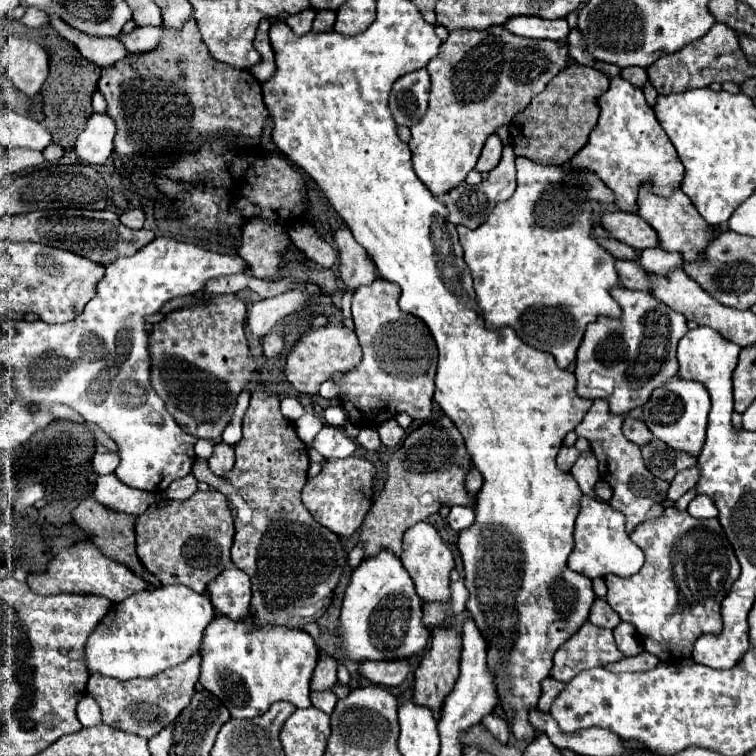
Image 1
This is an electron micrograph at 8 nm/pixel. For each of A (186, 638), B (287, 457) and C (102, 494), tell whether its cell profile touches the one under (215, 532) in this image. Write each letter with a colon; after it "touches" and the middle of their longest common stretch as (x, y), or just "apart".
A: touches (185, 586)
B: touches (232, 519)
C: touches (149, 505)

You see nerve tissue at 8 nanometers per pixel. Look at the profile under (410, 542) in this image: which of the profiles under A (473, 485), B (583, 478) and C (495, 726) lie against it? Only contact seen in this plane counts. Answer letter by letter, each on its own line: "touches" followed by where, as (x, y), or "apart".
A: apart
B: apart
C: apart

